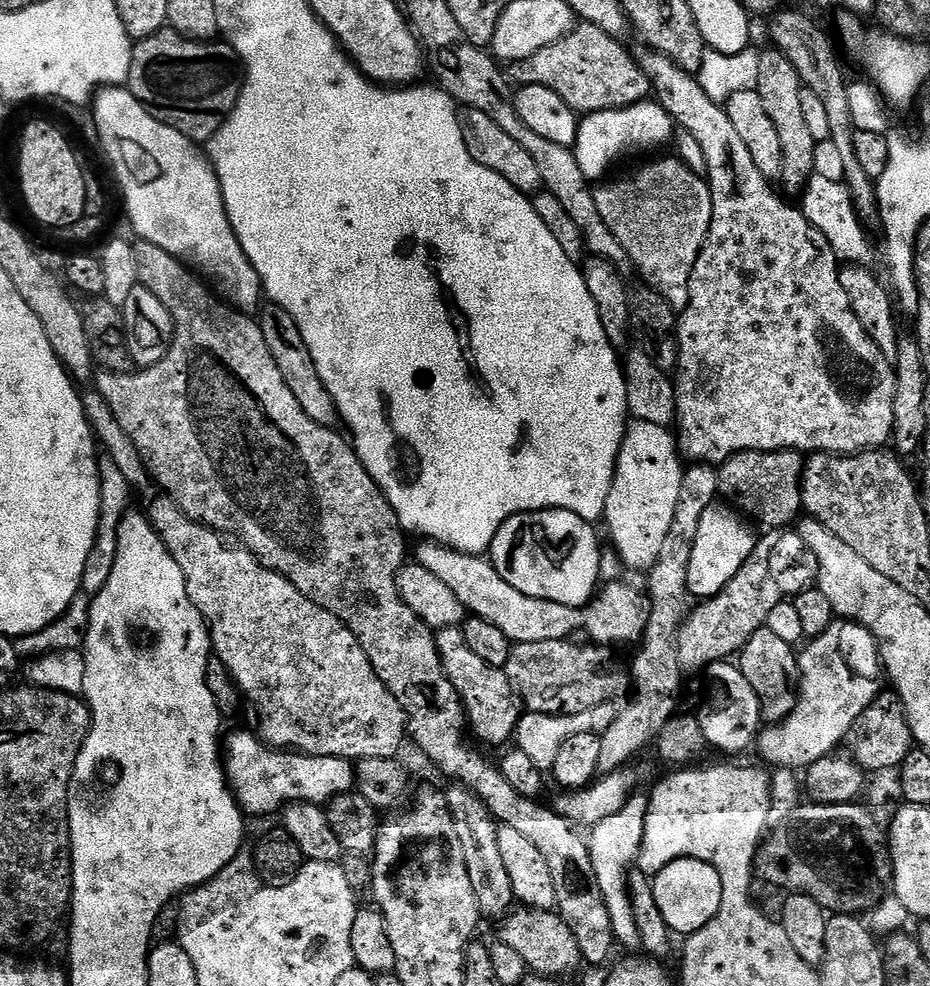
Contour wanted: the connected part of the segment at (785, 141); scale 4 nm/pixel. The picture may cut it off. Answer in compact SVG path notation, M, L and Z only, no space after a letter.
M769 50L760 52L758 62L758 82L755 86L758 98L762 98L762 107L766 110L767 117L774 124L778 132L778 142L781 143L782 170L779 179L784 180L784 188L788 192L803 193L808 185L808 180L814 175L814 150L817 141L810 134L809 127L802 114L802 85L796 71L782 53Z

